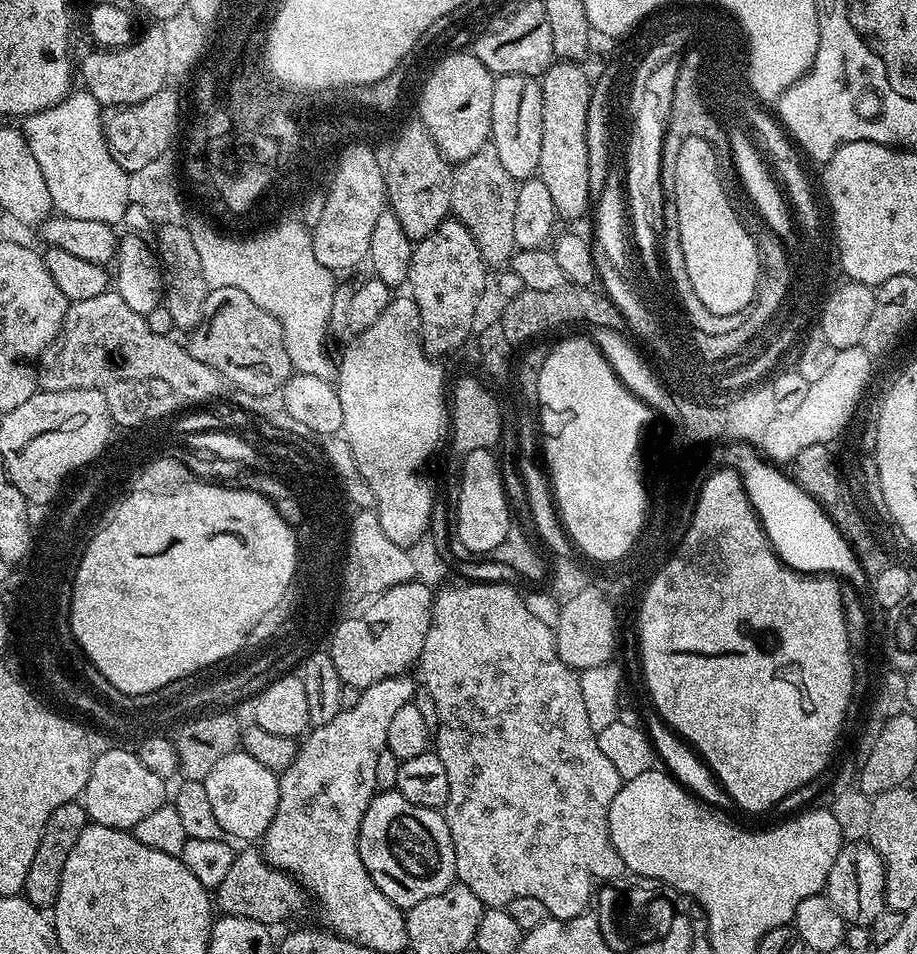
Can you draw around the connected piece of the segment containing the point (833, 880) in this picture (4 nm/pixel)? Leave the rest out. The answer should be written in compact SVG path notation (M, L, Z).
M860 838L853 842L845 843L841 848L834 866L830 866L830 874L826 885L826 895L830 902L834 902L834 910L842 914L845 925L857 928L866 928L872 925L874 918L886 910L884 891L886 890L886 874L884 863L869 844L867 839Z

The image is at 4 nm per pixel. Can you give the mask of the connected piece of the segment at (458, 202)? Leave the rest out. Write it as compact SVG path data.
M485 146L478 149L470 158L459 161L452 174L451 215L461 220L470 230L480 251L480 259L485 265L504 266L517 251L514 242L514 206L516 202L517 181L506 174L496 149Z

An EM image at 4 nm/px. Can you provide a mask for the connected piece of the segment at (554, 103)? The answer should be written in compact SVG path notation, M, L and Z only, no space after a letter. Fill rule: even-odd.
M554 62L542 77L542 158L538 178L546 182L554 197L557 217L564 220L580 220L590 212L590 170L586 126L592 101L593 81L588 81L580 66L568 62Z

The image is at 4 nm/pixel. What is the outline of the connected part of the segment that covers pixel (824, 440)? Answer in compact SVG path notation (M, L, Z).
M837 349L833 365L817 382L810 384L805 401L792 414L783 415L775 423L772 436L765 439L763 453L765 457L776 464L791 463L794 457L807 446L830 444L839 435L843 435L844 416L848 416L852 408L852 400L856 398L864 378L868 372L866 356L860 350Z

